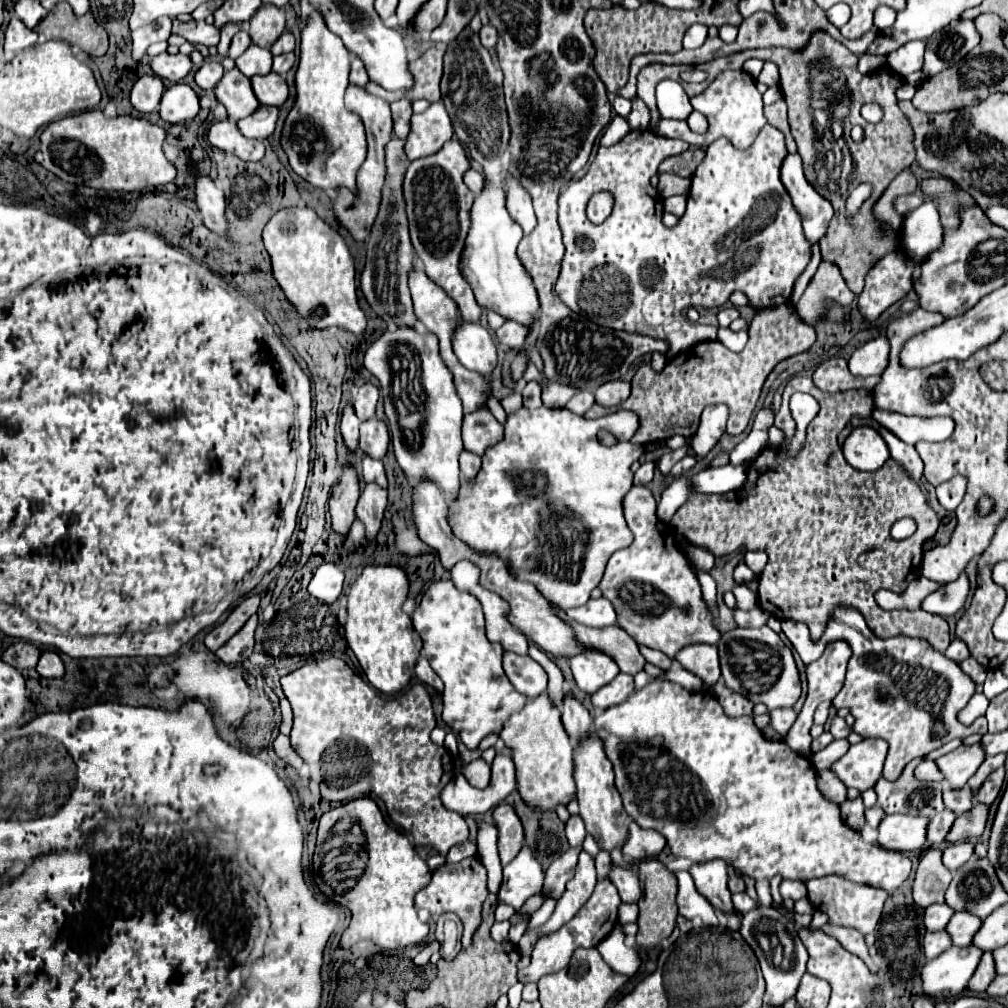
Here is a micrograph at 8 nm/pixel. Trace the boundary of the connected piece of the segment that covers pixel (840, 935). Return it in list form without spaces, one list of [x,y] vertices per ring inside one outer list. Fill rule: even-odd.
[[[830,924],[824,925],[822,929],[828,935],[835,937],[847,951],[861,957],[873,973],[878,972],[878,968],[875,966],[869,955],[865,937],[861,933],[855,929],[833,926]]]

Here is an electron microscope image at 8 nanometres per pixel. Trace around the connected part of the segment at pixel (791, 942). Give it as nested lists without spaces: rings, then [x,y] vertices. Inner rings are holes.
[[[759,905],[755,911],[749,911],[749,913],[743,915],[739,933],[751,945],[751,949],[755,951],[755,955],[759,959],[759,965],[761,965],[761,971],[763,971],[763,977],[765,977],[765,983],[767,983],[765,997],[763,997],[765,1005],[779,1007],[787,999],[795,997],[795,991],[799,987],[799,981],[805,973],[805,965],[807,965],[807,959],[809,959],[807,949],[799,939],[795,923],[791,919],[787,919],[783,913],[779,913],[775,907],[761,907]],[[759,935],[767,941],[759,943]]]

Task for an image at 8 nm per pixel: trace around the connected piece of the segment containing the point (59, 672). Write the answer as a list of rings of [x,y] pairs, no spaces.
[[[49,649],[41,653],[41,659],[35,669],[41,677],[49,677],[49,679],[63,677],[63,661],[55,651],[49,651]]]

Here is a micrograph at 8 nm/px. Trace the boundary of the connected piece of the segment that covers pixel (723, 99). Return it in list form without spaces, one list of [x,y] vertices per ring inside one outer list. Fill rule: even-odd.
[[[723,71],[715,77],[715,81],[699,95],[693,97],[693,109],[703,113],[709,121],[709,129],[705,133],[693,133],[685,121],[673,121],[673,119],[661,119],[657,125],[657,133],[663,137],[683,139],[689,145],[707,147],[719,137],[727,137],[737,149],[747,149],[755,137],[759,135],[761,127],[767,123],[763,117],[763,101],[761,93],[755,87],[755,79],[745,71]]]

